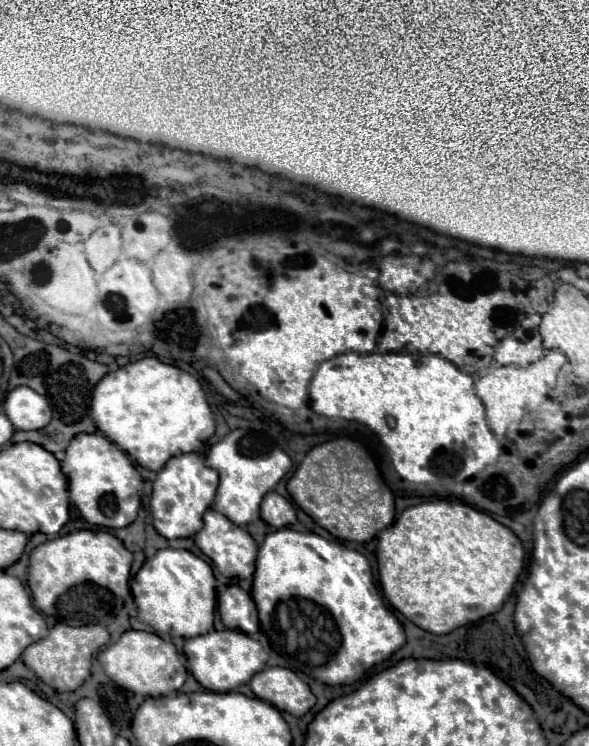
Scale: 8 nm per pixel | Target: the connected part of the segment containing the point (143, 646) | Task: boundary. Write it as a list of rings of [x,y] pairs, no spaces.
[[[127,630],[115,644],[101,650],[97,660],[117,686],[141,696],[169,696],[177,692],[187,678],[187,668],[177,654],[177,648],[153,632]]]

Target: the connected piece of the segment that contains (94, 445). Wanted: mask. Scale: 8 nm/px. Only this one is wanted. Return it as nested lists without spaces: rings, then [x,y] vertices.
[[[77,434],[65,450],[61,470],[69,480],[70,503],[79,508],[81,516],[89,524],[123,528],[137,518],[137,488],[141,486],[141,476],[129,456],[113,442],[109,442],[103,434]]]

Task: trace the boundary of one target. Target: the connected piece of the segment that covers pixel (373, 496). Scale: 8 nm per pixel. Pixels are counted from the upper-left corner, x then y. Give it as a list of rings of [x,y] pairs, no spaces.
[[[337,438],[311,448],[297,474],[289,478],[287,492],[298,508],[341,540],[369,542],[395,519],[392,491],[383,484],[377,464],[365,446],[351,438]]]

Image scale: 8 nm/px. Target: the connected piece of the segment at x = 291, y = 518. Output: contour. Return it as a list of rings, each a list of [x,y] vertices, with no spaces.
[[[269,492],[265,496],[265,502],[261,502],[261,518],[273,528],[291,526],[297,520],[293,504],[277,492]]]

